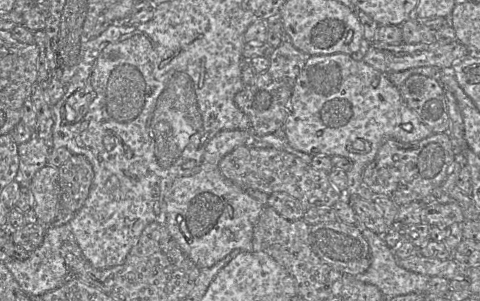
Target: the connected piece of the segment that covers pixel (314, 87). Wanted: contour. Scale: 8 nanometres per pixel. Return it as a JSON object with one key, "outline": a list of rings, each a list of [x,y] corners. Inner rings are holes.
{"outline":[[[365,47],[357,53],[347,55],[335,53],[329,55],[312,55],[306,60],[305,66],[296,78],[292,95],[289,100],[289,114],[285,120],[281,134],[289,145],[311,156],[342,156],[351,162],[350,168],[345,171],[347,188],[342,196],[356,195],[362,184],[362,175],[365,167],[374,160],[380,146],[389,139],[402,143],[422,140],[433,132],[409,108],[402,99],[399,88],[387,78],[386,74],[374,69],[362,59]]]}

